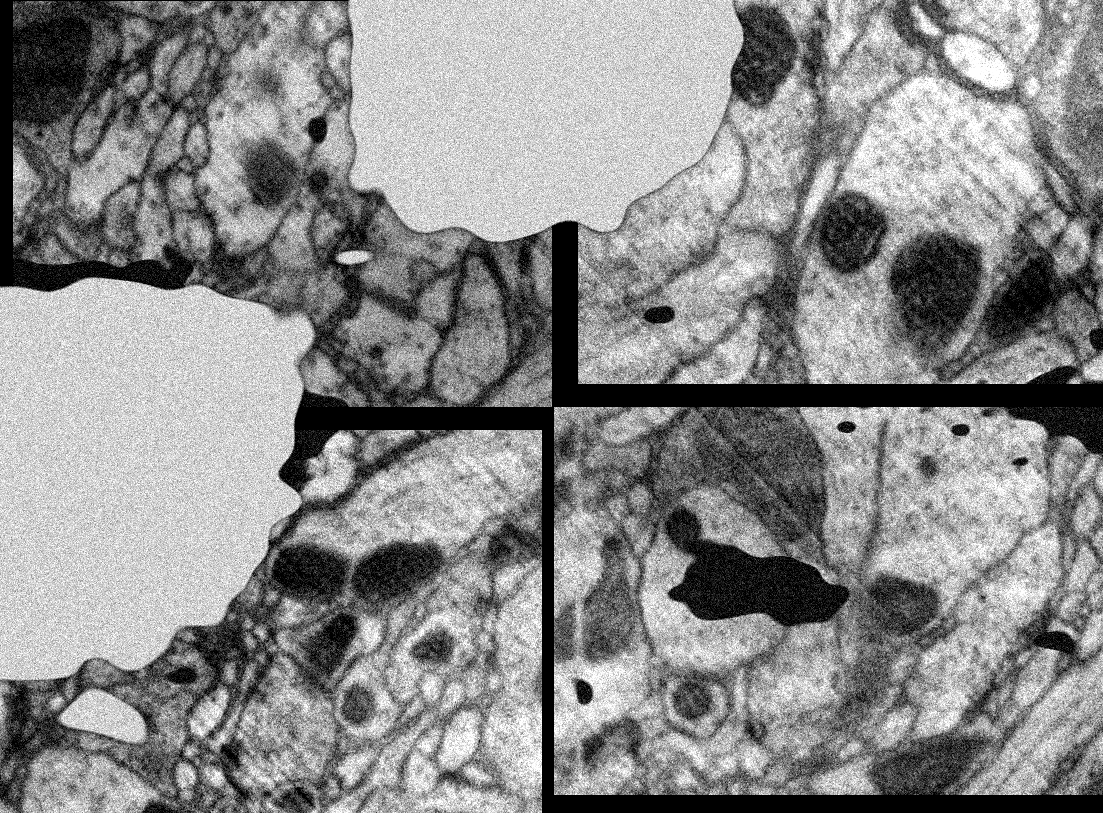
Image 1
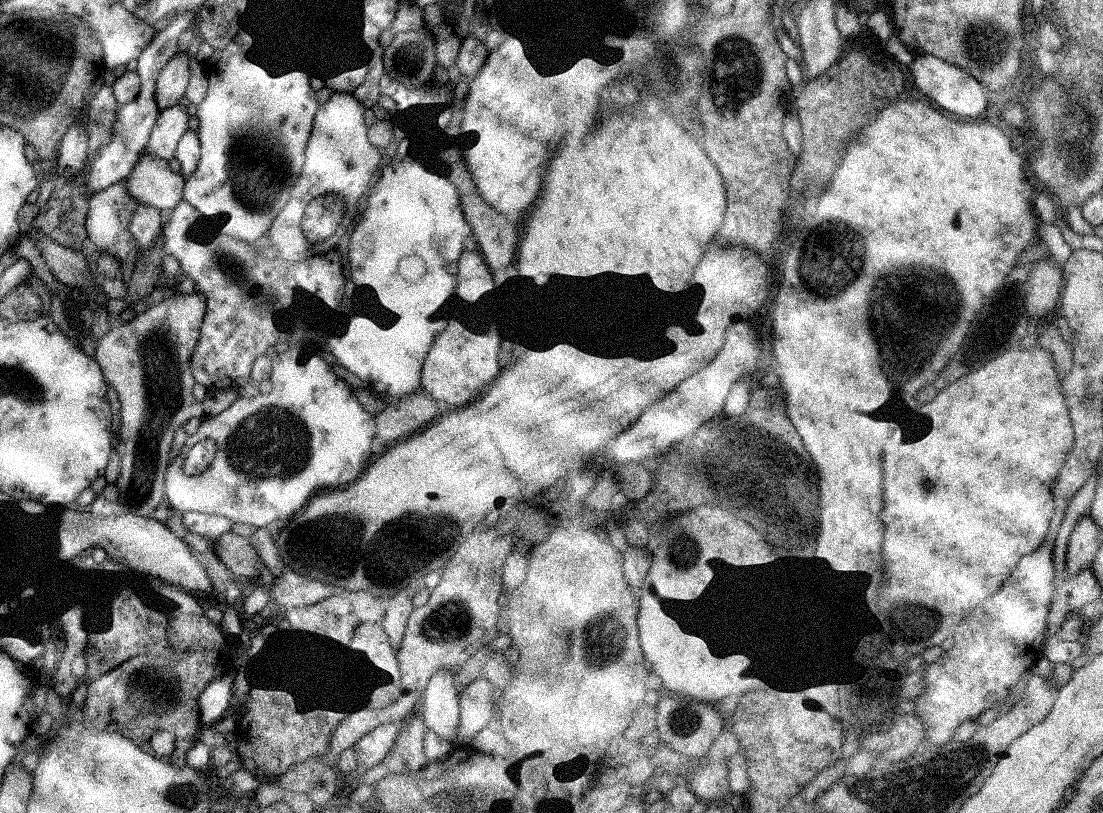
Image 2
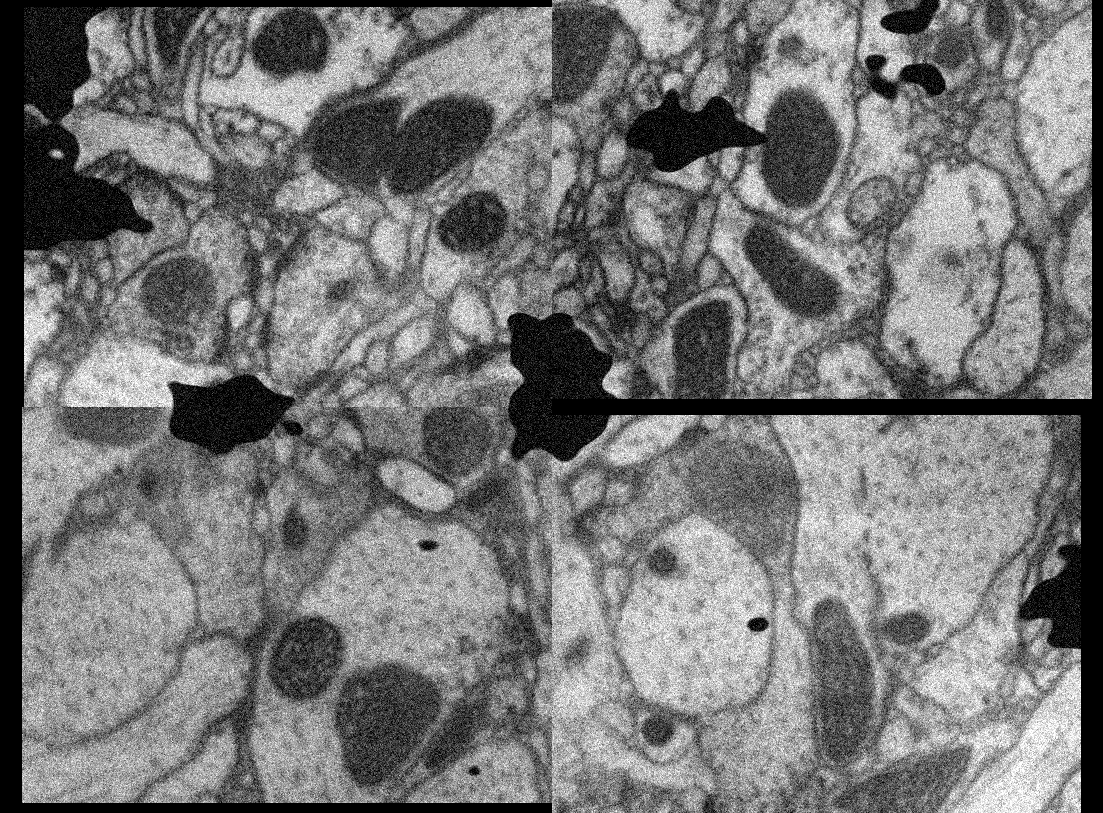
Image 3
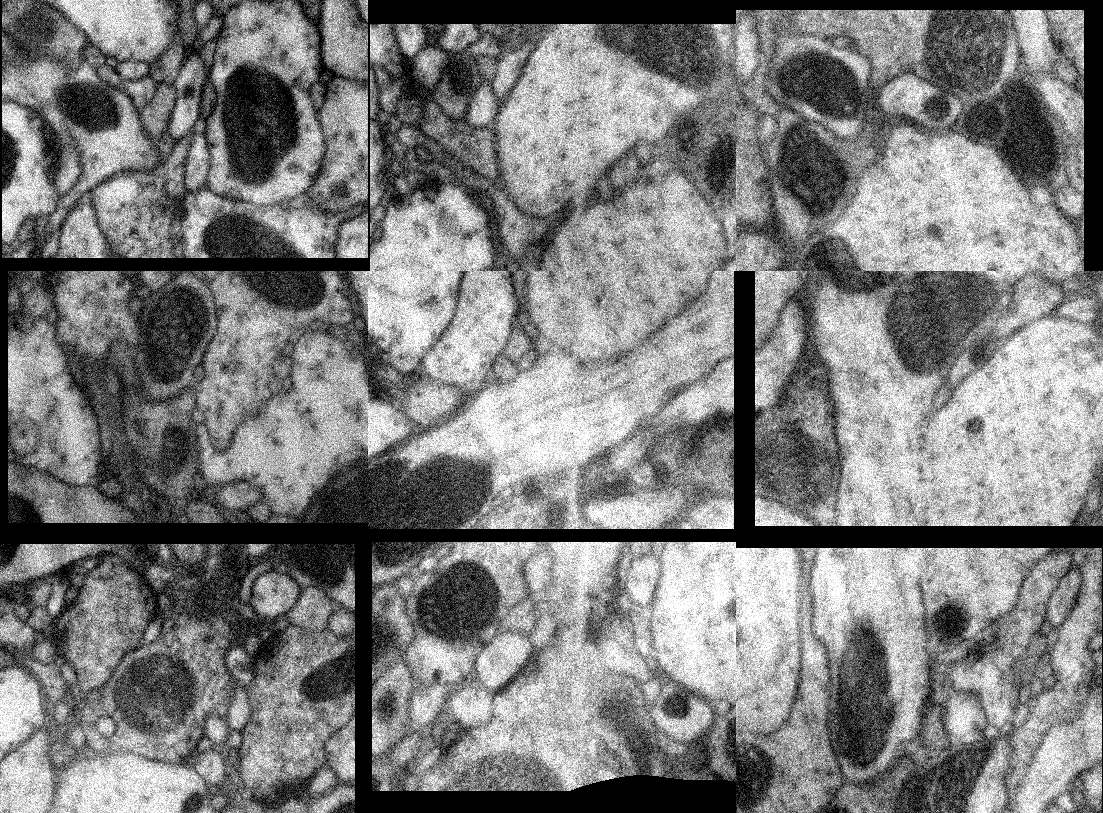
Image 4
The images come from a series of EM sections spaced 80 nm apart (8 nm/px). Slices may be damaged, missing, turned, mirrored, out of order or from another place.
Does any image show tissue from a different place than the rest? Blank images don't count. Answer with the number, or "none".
none

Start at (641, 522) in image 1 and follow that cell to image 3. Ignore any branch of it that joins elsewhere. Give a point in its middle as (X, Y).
(616, 580)

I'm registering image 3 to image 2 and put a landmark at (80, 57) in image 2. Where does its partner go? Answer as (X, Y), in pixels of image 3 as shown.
(620, 49)

